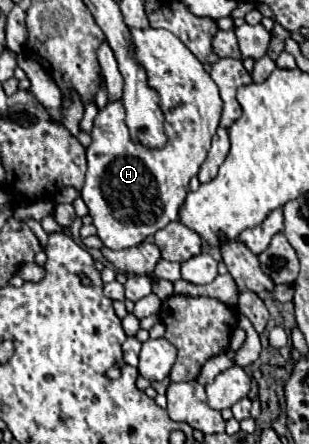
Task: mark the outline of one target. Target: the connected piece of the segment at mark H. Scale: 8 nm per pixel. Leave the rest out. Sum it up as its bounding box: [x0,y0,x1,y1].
[81,28,223,250]

